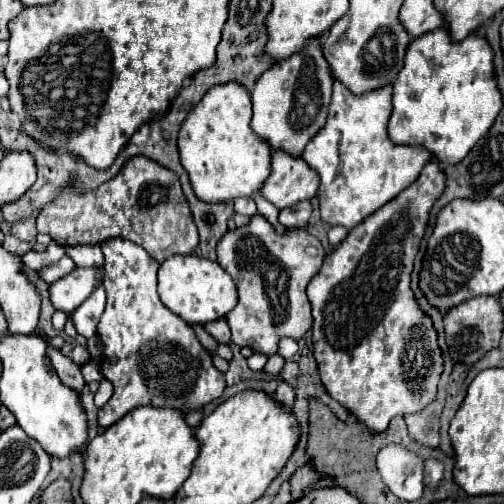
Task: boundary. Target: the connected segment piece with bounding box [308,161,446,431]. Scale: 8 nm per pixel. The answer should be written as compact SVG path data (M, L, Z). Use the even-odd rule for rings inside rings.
M430 161L410 187L364 219L364 223L350 229L348 237L332 249L318 275L308 283L308 299L312 303L314 315L312 343L320 379L330 397L354 413L356 419L368 425L372 431L384 431L392 417L416 413L436 397L436 387L442 373L442 353L438 349L432 321L418 309L414 301L410 273L414 269L414 257L426 231L428 213L434 201L442 195L444 187L446 175L440 171L436 161ZM418 327L424 329L424 345L408 345L414 339L412 331ZM412 379L422 379L422 387L414 389L410 385Z

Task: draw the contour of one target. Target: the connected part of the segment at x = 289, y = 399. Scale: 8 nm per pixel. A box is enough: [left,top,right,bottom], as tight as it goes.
[272,383,294,407]

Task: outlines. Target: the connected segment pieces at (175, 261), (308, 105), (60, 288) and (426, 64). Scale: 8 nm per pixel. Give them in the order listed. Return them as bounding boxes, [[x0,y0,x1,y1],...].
[[158,255,238,325],[250,39,334,157],[48,267,102,315],[388,27,502,163]]

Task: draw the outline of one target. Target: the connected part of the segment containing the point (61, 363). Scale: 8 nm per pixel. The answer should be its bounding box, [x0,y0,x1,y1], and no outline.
[48,347,86,393]

